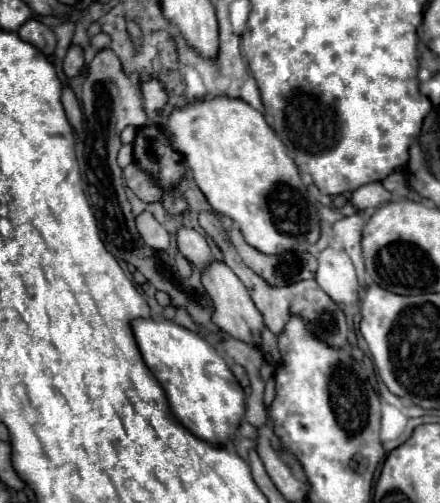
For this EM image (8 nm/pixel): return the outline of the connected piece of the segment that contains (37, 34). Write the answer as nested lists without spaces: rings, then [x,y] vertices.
[[[28,19],[20,29],[18,29],[18,35],[36,45],[44,55],[52,55],[54,49],[56,49],[56,37],[52,33],[52,29],[44,23],[40,23],[38,19]]]

